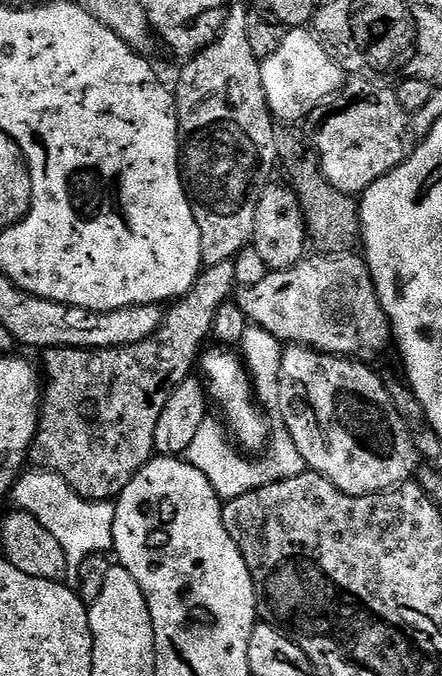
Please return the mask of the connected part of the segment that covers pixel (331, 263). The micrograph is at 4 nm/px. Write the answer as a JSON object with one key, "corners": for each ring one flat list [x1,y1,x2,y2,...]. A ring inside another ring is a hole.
{"corners":[[344,252,340,256,316,254,313,257,313,260,305,258,294,267,281,272,269,271,268,275,262,277,254,286,243,289,238,297,241,310,255,327,266,330,285,345,312,348,328,356,372,362,375,356,382,355,390,348,390,325,388,316,380,306,367,263,352,252]]}

